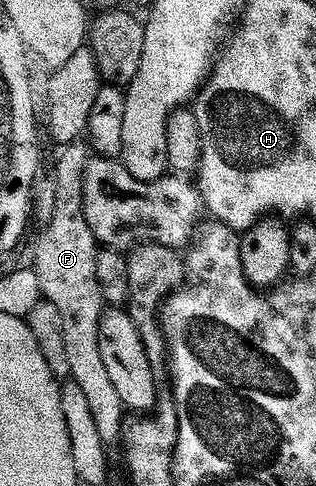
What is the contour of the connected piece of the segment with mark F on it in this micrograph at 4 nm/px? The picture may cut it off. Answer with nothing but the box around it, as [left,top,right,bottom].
[34,142,126,442]

